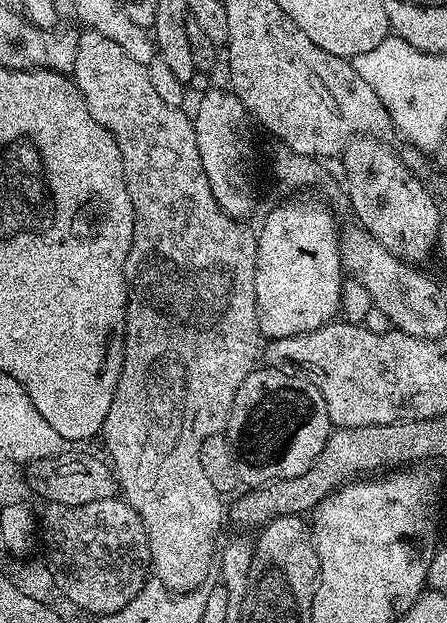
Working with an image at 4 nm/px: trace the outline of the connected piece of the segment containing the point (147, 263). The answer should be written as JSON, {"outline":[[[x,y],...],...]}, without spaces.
{"outline":[[[84,29],[81,32],[78,35],[74,69],[70,75],[86,101],[86,109],[90,109],[90,117],[94,117],[94,121],[98,121],[98,125],[106,128],[114,137],[114,141],[118,141],[118,153],[122,153],[126,189],[130,189],[130,201],[134,205],[136,214],[134,237],[130,245],[128,260],[124,266],[124,276],[128,282],[124,360],[122,361],[122,373],[114,389],[110,411],[106,414],[102,438],[104,437],[104,443],[108,446],[109,456],[107,455],[107,458],[116,476],[119,494],[124,502],[138,513],[138,517],[142,517],[142,525],[150,541],[151,570],[155,578],[173,593],[194,591],[205,586],[204,578],[207,577],[211,567],[213,570],[214,560],[218,555],[216,538],[220,535],[220,526],[226,523],[226,503],[220,500],[223,499],[221,492],[216,491],[214,485],[210,485],[210,480],[206,478],[206,472],[202,469],[202,461],[198,461],[198,453],[206,437],[221,434],[227,428],[230,409],[234,405],[234,393],[238,393],[238,385],[246,381],[246,377],[257,366],[262,355],[262,336],[256,316],[256,241],[258,235],[253,228],[251,231],[250,228],[244,227],[248,225],[241,220],[228,215],[218,205],[218,201],[214,201],[214,193],[210,193],[210,181],[206,181],[206,173],[202,169],[202,157],[198,157],[198,141],[192,128],[191,118],[187,114],[184,116],[185,112],[181,108],[166,105],[166,101],[158,97],[154,84],[150,82],[147,66],[134,61],[134,57],[130,57],[130,53],[126,53],[126,49],[118,45],[118,41],[110,41],[97,31]]]}

